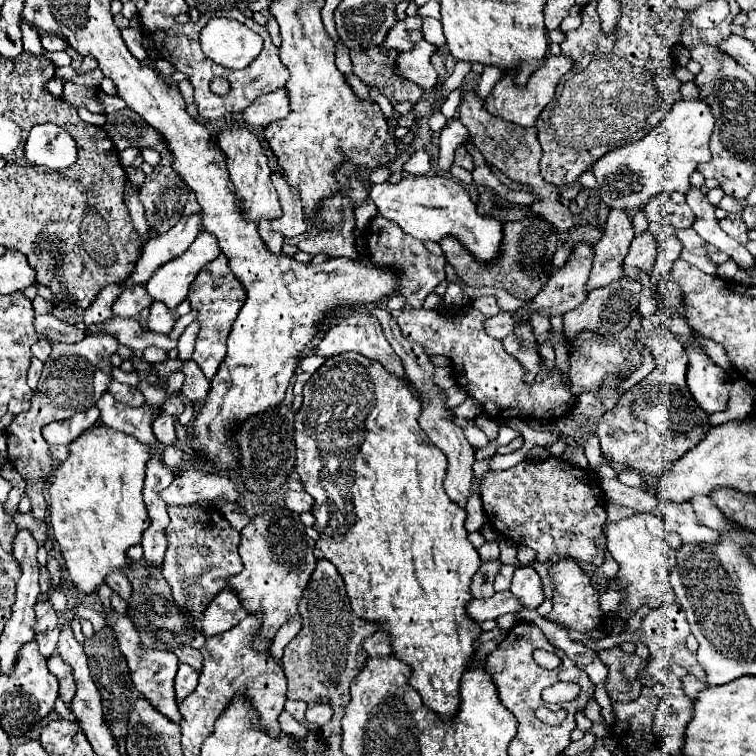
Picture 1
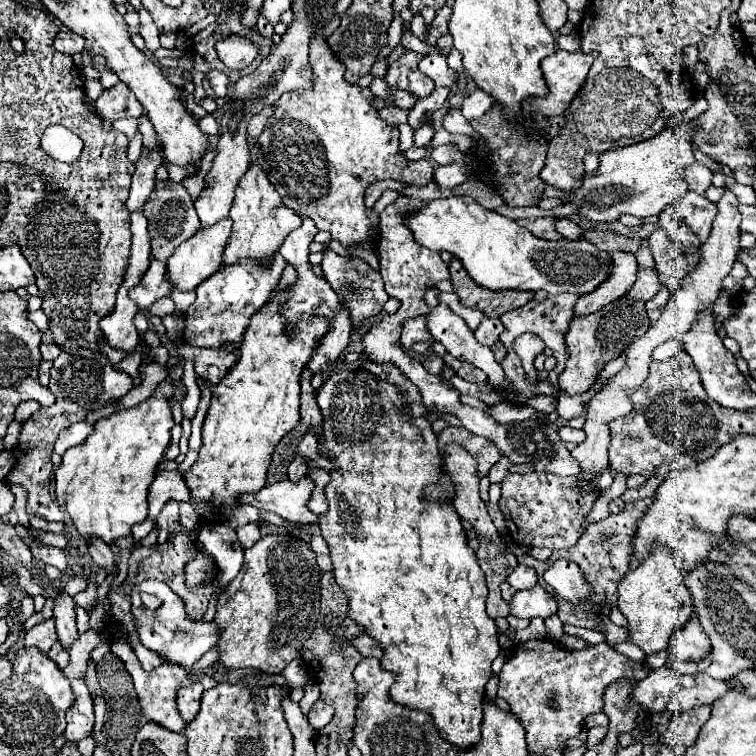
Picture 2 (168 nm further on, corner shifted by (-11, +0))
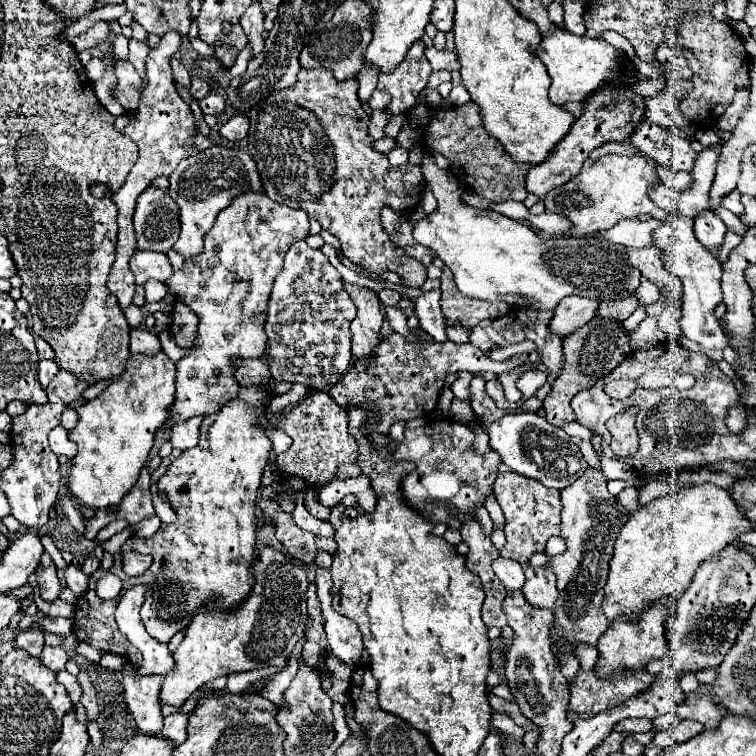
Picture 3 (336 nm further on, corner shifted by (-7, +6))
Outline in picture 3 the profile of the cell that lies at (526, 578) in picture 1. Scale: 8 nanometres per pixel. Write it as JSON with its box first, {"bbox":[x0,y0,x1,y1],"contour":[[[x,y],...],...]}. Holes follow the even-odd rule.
{"bbox":[492,557,524,589],"contour":[[[498,557],[498,559],[492,561],[492,569],[494,569],[496,577],[504,583],[506,589],[522,589],[522,585],[524,585],[524,571],[522,571],[520,563],[516,563],[512,559]]]}

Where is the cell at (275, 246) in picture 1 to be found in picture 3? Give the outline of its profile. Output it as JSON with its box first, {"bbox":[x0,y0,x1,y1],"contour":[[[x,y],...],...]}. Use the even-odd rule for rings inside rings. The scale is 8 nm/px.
{"bbox":[170,303,198,347],"contour":[[[176,303],[172,311],[172,327],[170,327],[174,341],[180,347],[192,347],[192,341],[196,337],[196,327],[198,327],[196,315],[184,303]]]}

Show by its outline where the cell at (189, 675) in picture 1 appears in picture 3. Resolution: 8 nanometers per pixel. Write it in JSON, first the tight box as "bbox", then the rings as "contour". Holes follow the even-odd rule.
{"bbox":[162,713,188,747],"contour":[[[174,713],[164,717],[164,727],[162,727],[162,735],[166,735],[166,739],[170,743],[174,743],[174,747],[182,745],[186,741],[186,725],[188,725],[188,717]]]}

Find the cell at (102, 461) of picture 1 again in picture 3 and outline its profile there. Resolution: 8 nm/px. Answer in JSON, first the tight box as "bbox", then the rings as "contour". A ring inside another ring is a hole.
{"bbox":[68,351,176,509],"contour":[[[160,351],[156,355],[130,355],[124,373],[116,377],[96,399],[86,401],[76,409],[78,423],[70,431],[70,439],[78,445],[78,455],[72,459],[68,475],[68,487],[72,497],[96,509],[118,505],[120,499],[124,499],[124,495],[132,489],[140,475],[140,469],[148,459],[148,451],[154,443],[156,431],[164,425],[168,417],[168,407],[172,405],[174,399],[174,383],[176,383],[176,365],[170,361],[166,353]]]}

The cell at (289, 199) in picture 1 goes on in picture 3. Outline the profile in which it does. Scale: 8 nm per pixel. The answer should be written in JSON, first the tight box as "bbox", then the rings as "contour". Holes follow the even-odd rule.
{"bbox":[264,241,356,389],"contour":[[[304,241],[294,243],[286,253],[284,267],[274,281],[268,303],[268,321],[264,325],[268,335],[268,367],[274,381],[302,383],[312,389],[326,389],[338,383],[340,375],[344,375],[344,371],[350,369],[350,323],[354,317],[356,307],[344,289],[342,275],[330,265],[328,257],[320,249],[310,249]]]}

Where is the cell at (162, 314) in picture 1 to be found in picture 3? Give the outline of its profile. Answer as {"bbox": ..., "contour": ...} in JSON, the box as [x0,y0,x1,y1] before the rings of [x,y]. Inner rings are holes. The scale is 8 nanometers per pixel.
{"bbox":[144,279,166,303],"contour":[[[148,279],[148,283],[144,283],[146,289],[146,301],[148,303],[156,303],[166,295],[166,285],[156,281],[156,279]]]}

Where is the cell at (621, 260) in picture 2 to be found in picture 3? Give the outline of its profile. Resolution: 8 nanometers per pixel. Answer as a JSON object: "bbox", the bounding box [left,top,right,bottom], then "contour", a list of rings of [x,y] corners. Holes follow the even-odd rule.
{"bbox":[550,297,598,337],"contour":[[[564,297],[562,303],[554,309],[554,315],[550,319],[550,331],[558,337],[566,337],[572,331],[584,327],[598,309],[596,299],[578,299],[578,297]]]}

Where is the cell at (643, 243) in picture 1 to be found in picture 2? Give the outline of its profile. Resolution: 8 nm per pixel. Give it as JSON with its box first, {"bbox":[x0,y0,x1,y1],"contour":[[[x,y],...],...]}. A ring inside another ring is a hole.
{"bbox":[630,267,660,301],"contour":[[[642,267],[640,271],[638,271],[638,279],[636,279],[636,283],[632,285],[632,289],[630,289],[630,297],[632,299],[640,299],[640,301],[648,301],[648,299],[652,299],[656,293],[658,293],[658,289],[660,289],[660,273],[652,267],[652,269],[648,269],[648,267]]]}

